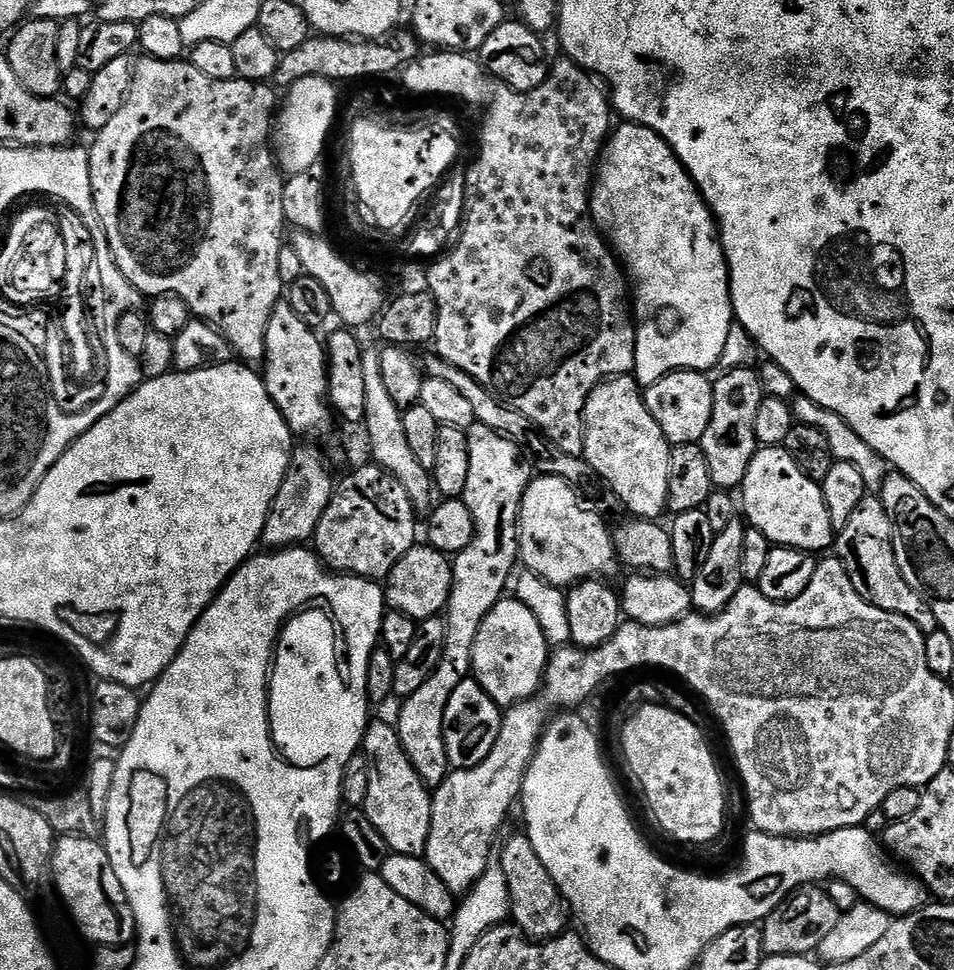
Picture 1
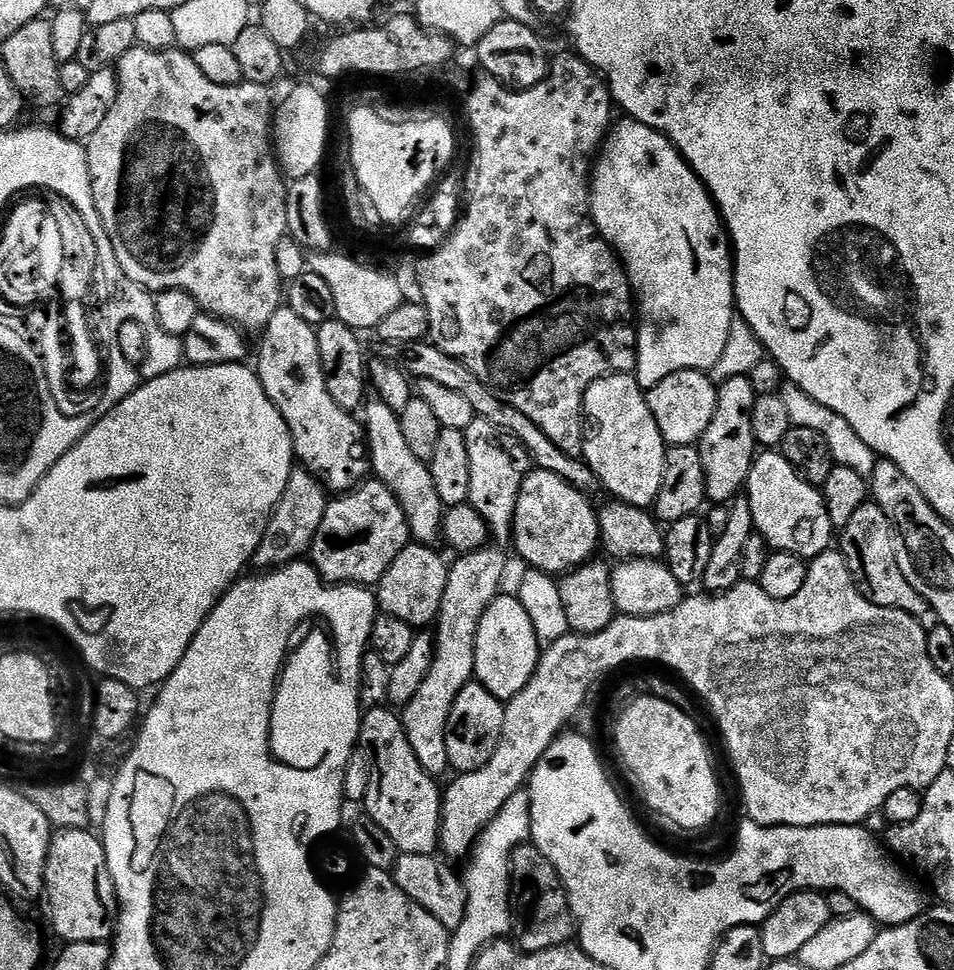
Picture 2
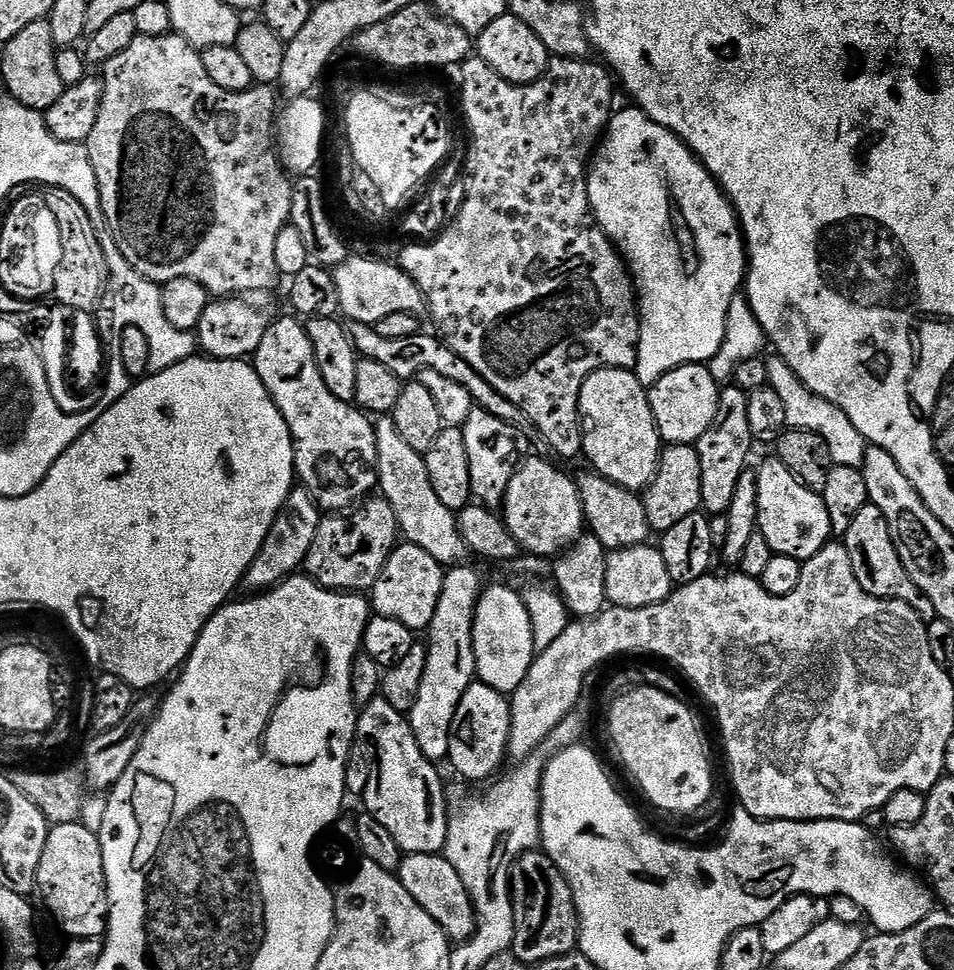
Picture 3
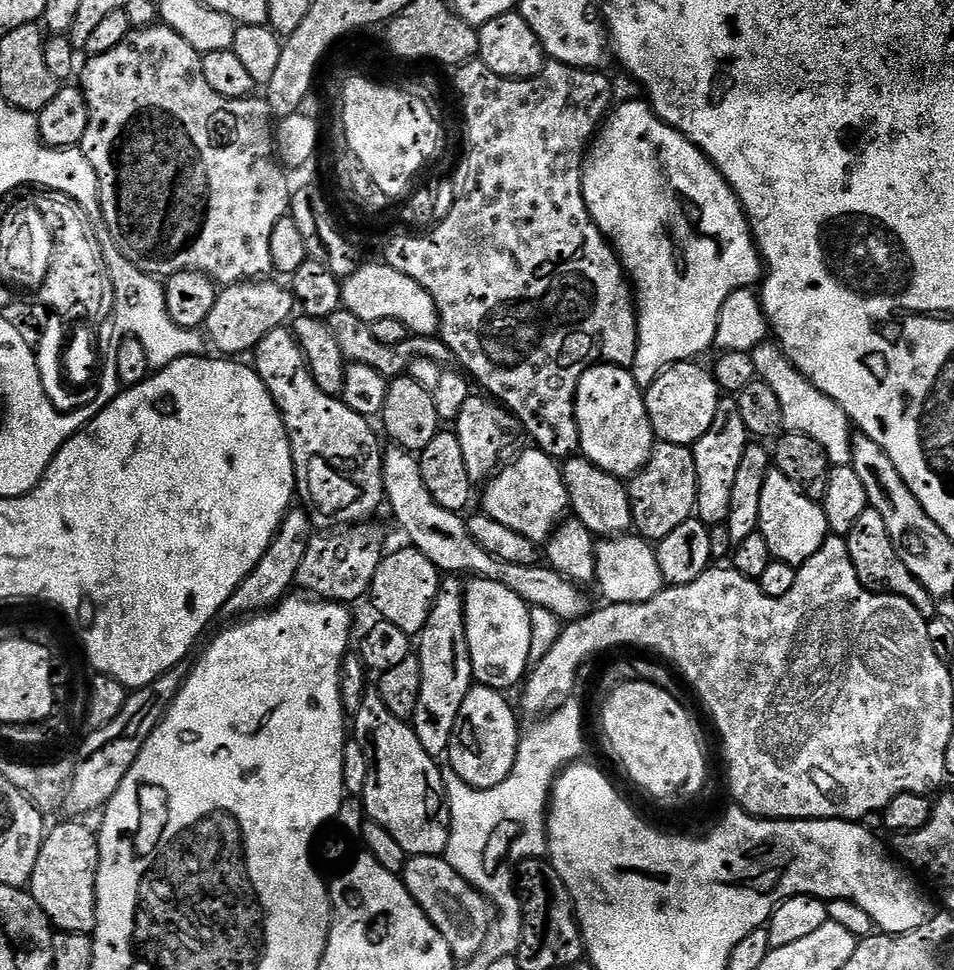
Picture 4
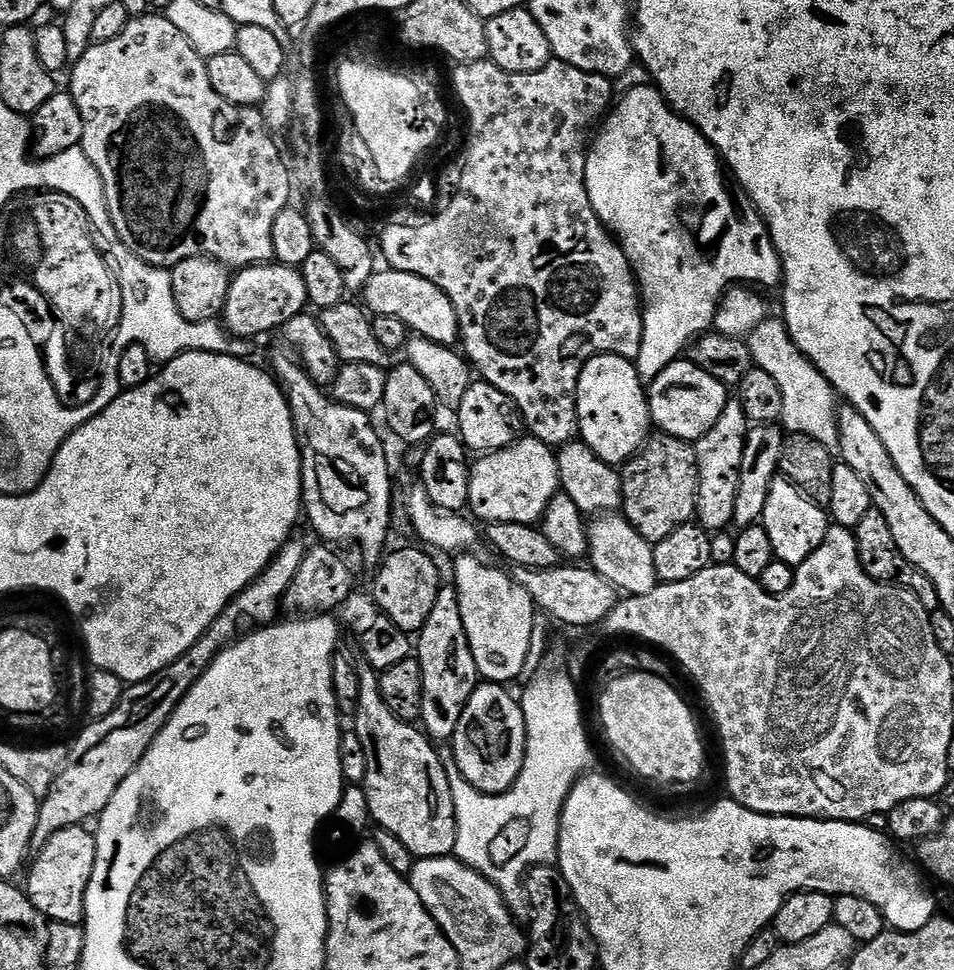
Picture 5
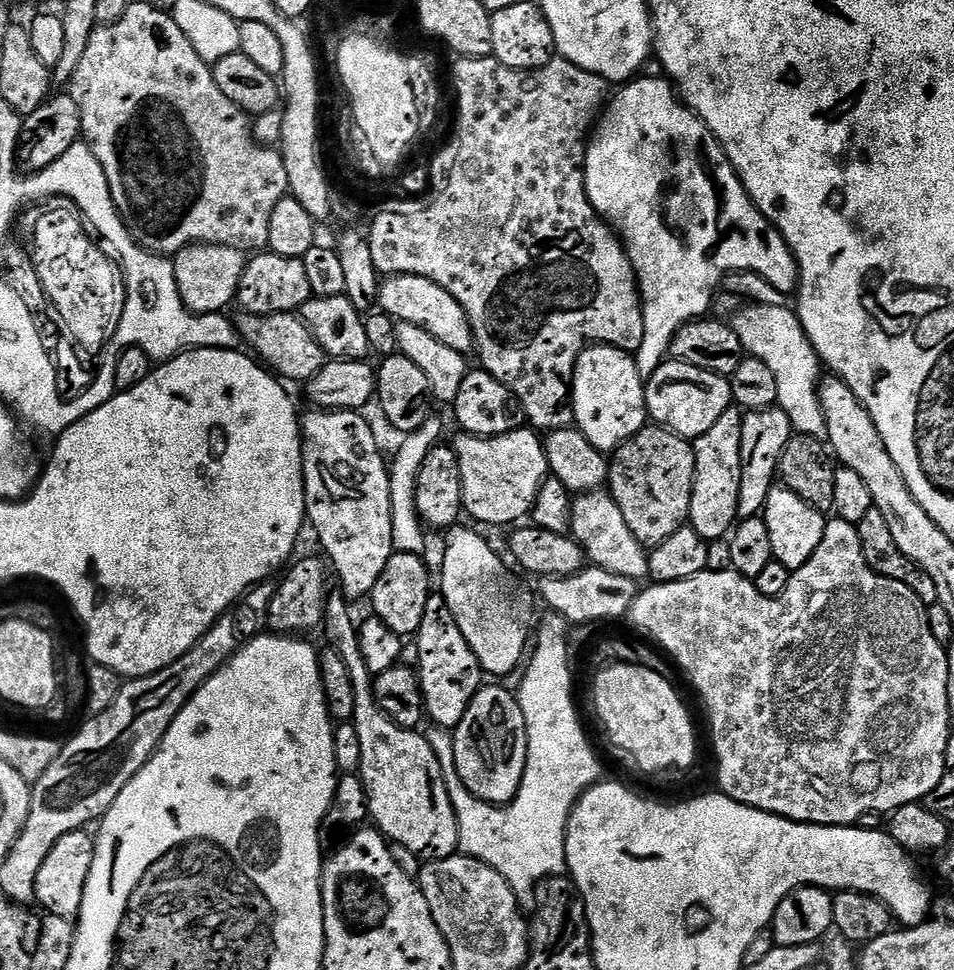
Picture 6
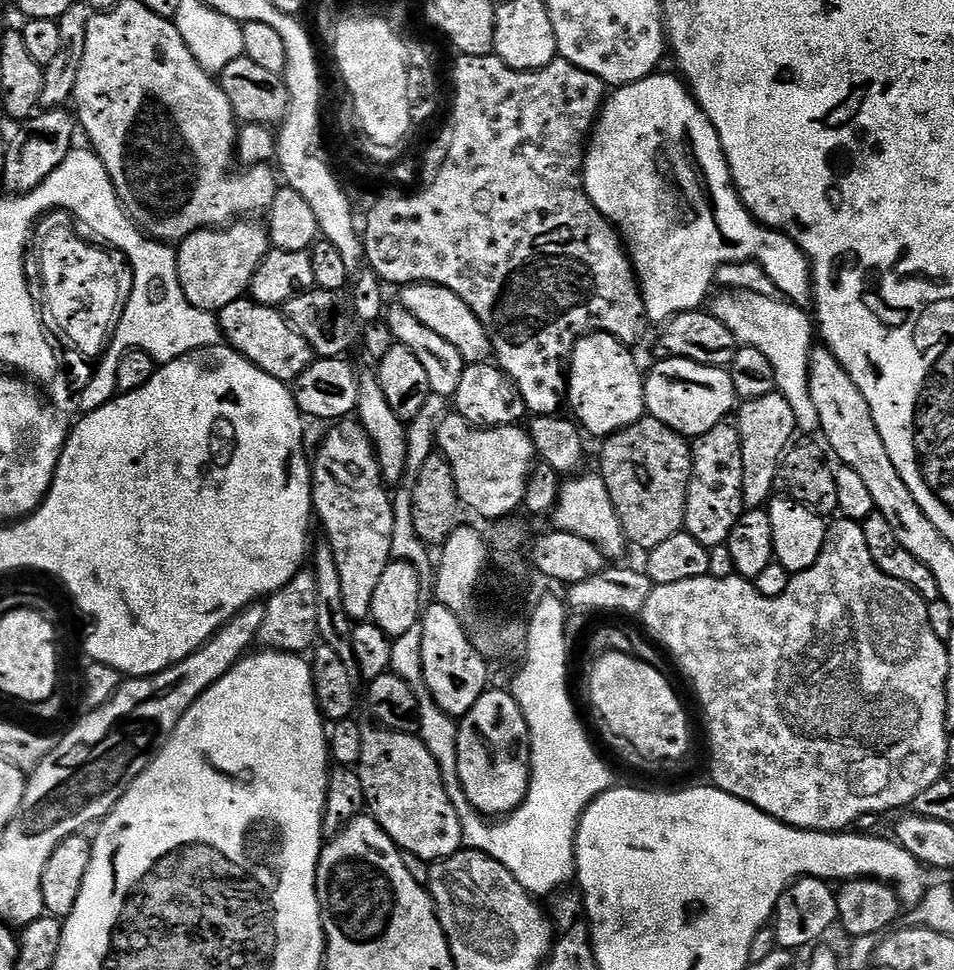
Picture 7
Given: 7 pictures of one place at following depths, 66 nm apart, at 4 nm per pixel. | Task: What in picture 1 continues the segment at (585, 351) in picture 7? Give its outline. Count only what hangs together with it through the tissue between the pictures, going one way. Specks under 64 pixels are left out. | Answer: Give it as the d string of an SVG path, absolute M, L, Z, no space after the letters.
M635 375L613 376L598 384L590 394L584 407L584 455L589 469L608 483L608 488L629 508L633 517L642 520L659 521L660 515L668 512L668 491L670 490L670 454L673 445L662 434L654 414L646 410L644 393L636 383Z

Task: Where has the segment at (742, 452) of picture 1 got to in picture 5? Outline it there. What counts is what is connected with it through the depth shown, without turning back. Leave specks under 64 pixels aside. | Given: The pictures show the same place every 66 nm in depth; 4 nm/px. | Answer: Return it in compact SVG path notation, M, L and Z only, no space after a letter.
M729 399L727 406L718 414L718 422L702 439L695 441L698 490L696 491L695 519L705 532L725 531L734 518L734 502L738 496L742 450L750 431L750 422L742 410L739 399Z

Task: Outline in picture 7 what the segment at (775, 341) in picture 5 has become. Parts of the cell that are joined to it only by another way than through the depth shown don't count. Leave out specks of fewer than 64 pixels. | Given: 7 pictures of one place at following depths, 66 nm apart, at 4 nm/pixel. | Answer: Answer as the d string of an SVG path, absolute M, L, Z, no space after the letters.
M736 288L733 292L722 293L716 301L713 299L710 311L726 326L726 330L730 330L730 334L736 336L737 345L762 350L762 354L766 354L770 366L774 366L776 391L786 398L786 402L790 402L797 429L801 433L816 434L820 432L820 419L818 409L814 407L814 398L810 398L808 377L814 347L814 320L805 309L789 304L787 299L772 296Z

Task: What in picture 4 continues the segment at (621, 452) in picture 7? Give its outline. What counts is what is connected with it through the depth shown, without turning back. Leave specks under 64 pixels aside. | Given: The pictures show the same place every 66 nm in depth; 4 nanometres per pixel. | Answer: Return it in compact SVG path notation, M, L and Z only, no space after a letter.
M657 443L643 468L627 485L632 507L632 528L649 542L666 538L682 522L693 519L696 511L696 467L691 447L686 444Z

